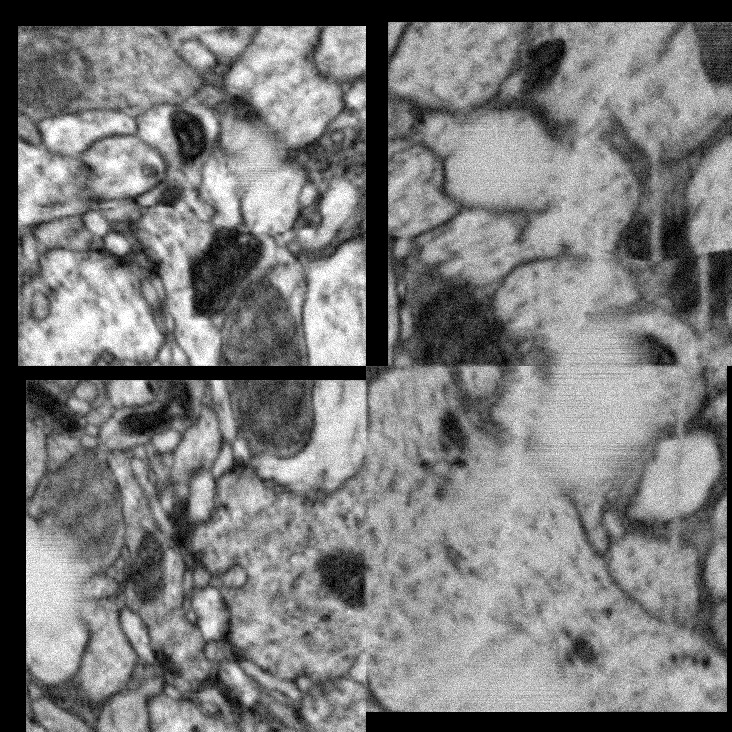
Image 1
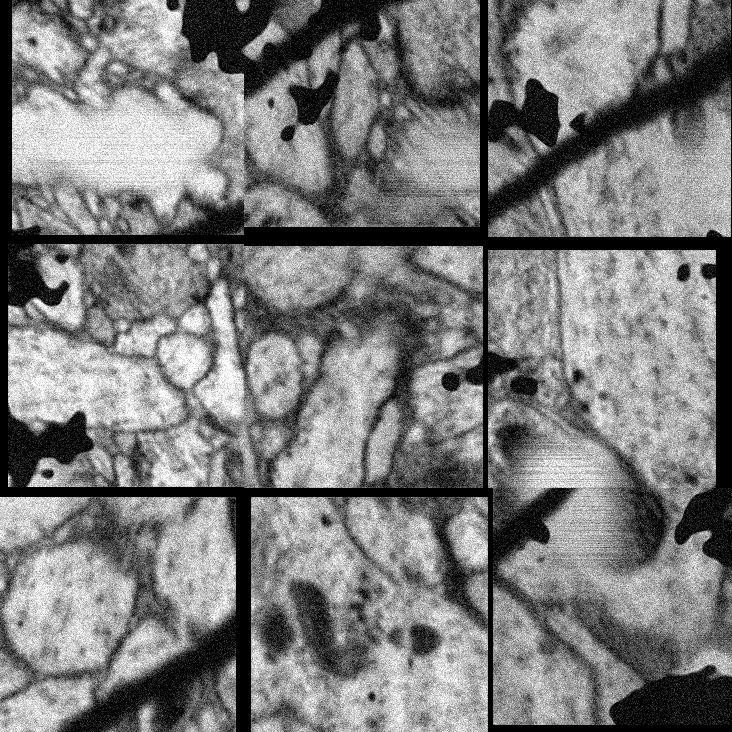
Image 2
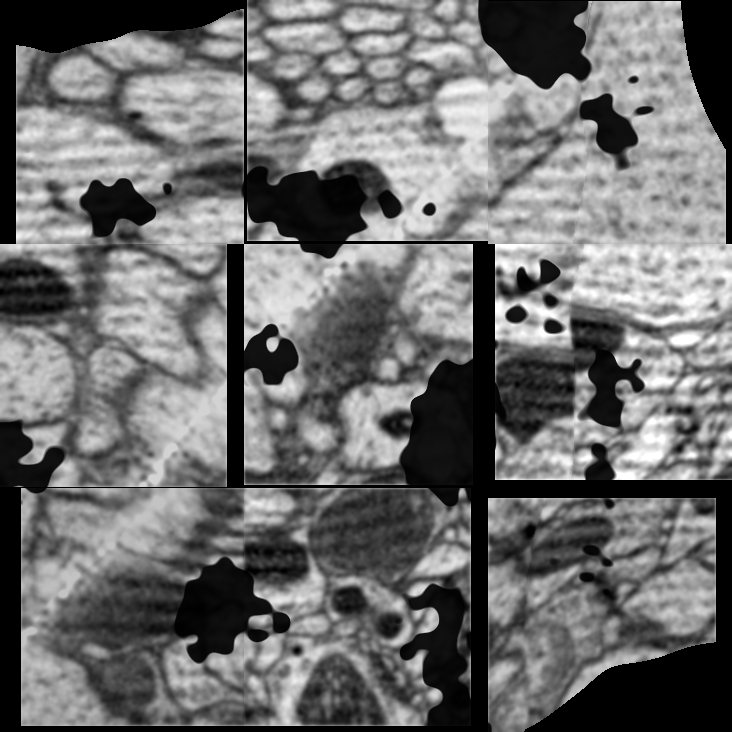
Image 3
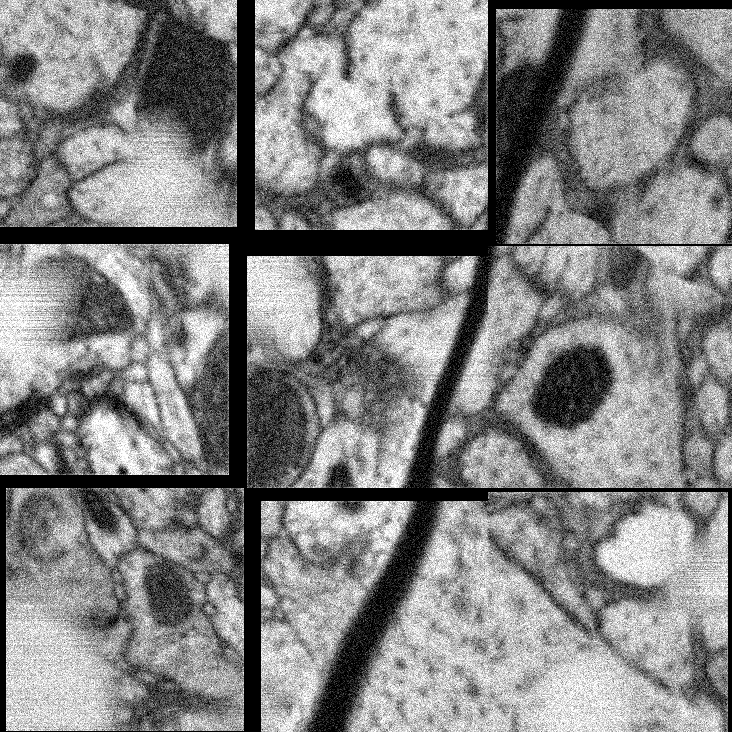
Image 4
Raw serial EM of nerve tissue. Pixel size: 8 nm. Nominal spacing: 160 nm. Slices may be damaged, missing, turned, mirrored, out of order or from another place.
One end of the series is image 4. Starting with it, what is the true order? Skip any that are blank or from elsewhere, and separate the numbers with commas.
4, 3, 1, 2

